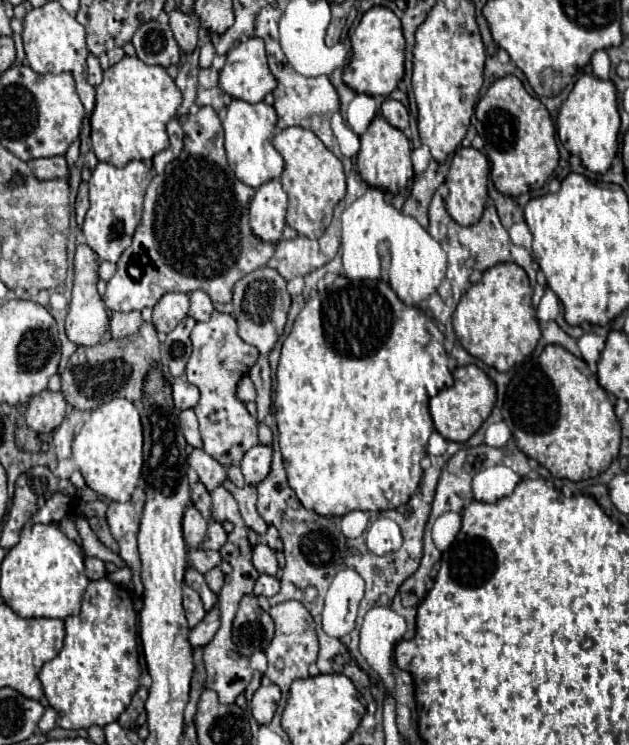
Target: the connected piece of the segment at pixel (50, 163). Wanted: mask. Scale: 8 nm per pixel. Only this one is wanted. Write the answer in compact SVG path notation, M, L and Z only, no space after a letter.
M50 156L50 158L36 158L28 162L34 176L38 180L52 180L52 178L66 178L68 166L64 156Z

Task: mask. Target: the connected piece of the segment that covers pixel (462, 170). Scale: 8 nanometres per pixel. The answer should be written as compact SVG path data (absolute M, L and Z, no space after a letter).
M460 148L454 154L452 164L450 164L450 172L448 172L448 178L446 178L446 186L448 186L450 194L448 194L448 198L444 202L446 202L448 214L458 224L472 226L472 224L476 224L480 220L480 216L484 212L486 198L488 198L488 172L490 172L488 160L480 150L476 150L476 148Z

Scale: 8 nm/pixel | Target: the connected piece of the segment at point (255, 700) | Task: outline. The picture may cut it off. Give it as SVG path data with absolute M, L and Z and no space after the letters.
M276 684L260 686L252 696L252 714L258 724L268 724L276 712L280 700L280 688Z

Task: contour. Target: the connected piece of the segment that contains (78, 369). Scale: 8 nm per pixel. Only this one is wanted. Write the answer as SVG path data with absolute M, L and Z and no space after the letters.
M144 322L134 336L126 340L108 340L96 346L80 346L62 372L62 394L78 410L94 410L112 398L144 396L142 382L152 364L160 360L160 340L152 322Z

